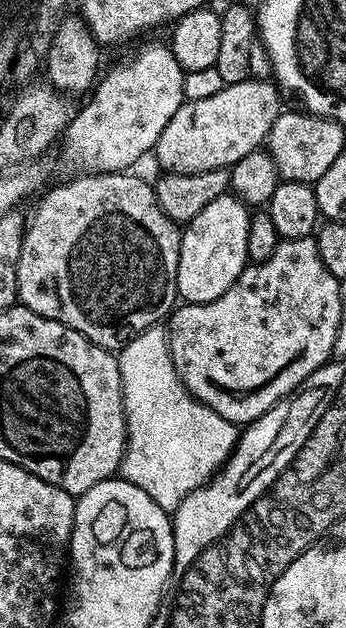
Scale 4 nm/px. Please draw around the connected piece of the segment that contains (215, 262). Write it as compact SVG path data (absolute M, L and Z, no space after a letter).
M226 191L219 199L211 199L195 219L184 226L181 234L179 267L177 268L177 291L186 302L206 305L208 301L219 299L235 279L245 270L249 261L247 255L247 235L251 218L250 206Z

